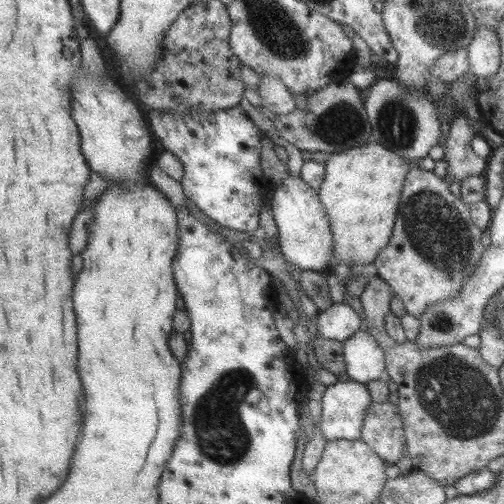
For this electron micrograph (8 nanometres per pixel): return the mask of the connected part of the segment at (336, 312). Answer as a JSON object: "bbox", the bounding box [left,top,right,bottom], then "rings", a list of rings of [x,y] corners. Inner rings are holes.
{"bbox":[317,302,362,342],"rings":[[[347,302],[333,303],[317,316],[319,335],[330,340],[344,342],[360,326],[362,326],[360,316]]]}

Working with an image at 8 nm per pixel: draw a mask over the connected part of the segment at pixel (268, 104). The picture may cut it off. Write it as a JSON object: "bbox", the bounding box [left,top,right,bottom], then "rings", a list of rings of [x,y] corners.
{"bbox":[256,74,297,115],"rings":[[[271,74],[258,75],[260,83],[256,90],[265,108],[277,115],[288,115],[297,110],[294,94],[285,88],[279,78]]]}

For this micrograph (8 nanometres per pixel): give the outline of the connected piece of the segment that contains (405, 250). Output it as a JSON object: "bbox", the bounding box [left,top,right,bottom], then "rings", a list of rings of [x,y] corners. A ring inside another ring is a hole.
{"bbox":[371,165,486,341],"rings":[[[415,165],[411,167],[404,179],[393,235],[371,267],[377,276],[391,286],[393,294],[405,306],[407,313],[400,318],[407,341],[416,340],[421,329],[420,318],[425,310],[459,294],[465,280],[478,268],[486,249],[480,241],[482,234],[484,231],[472,220],[470,206],[448,189],[448,183],[444,179],[435,175],[432,170],[422,170]]]}

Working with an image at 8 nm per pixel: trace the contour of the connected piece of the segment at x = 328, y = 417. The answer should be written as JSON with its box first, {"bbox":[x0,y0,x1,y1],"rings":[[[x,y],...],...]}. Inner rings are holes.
{"bbox":[319,377,373,440],"rings":[[[344,377],[327,386],[319,420],[324,440],[360,438],[365,412],[373,403],[366,385]]]}

